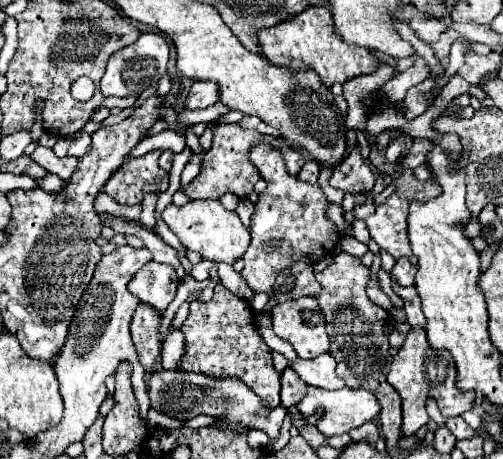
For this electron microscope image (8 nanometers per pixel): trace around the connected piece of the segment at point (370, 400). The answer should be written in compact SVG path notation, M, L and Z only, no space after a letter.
M309 386L309 394L297 405L297 409L303 415L314 415L318 407L323 408L323 416L317 422L317 430L325 436L337 436L337 434L345 434L353 428L359 428L361 424L377 418L379 410L381 410L375 394L371 394L365 388L343 388L343 390L329 392L329 390Z

